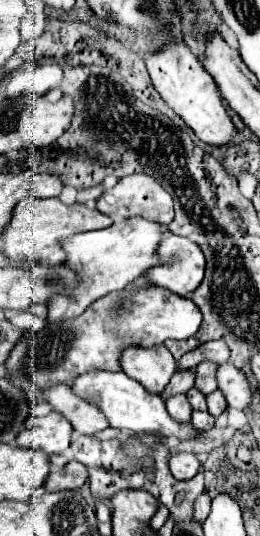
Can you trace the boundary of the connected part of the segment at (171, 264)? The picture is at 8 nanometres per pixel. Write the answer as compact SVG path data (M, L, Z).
M171 235L161 243L157 253L163 263L147 271L153 285L165 287L177 295L189 295L201 285L205 255L197 243Z

